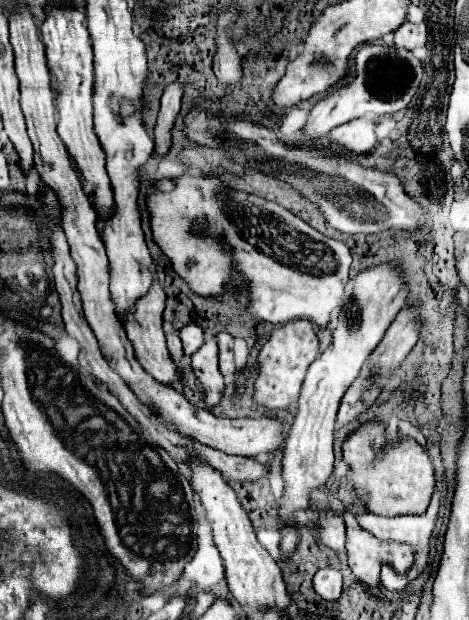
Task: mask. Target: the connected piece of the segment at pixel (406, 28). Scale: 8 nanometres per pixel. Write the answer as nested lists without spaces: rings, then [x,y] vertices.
[[[405,22],[395,30],[395,44],[407,50],[413,50],[417,46],[423,46],[427,40],[427,28],[425,24],[411,24]]]

